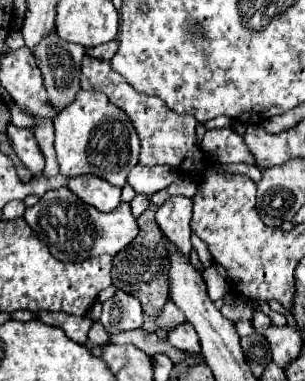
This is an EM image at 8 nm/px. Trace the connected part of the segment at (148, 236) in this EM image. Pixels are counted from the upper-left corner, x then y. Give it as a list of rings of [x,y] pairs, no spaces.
[[[150,205],[140,217],[138,217],[138,225],[140,225],[140,233],[134,239],[134,245],[126,247],[124,251],[120,251],[114,261],[112,261],[112,281],[116,289],[122,289],[130,295],[134,295],[140,303],[146,315],[156,317],[164,305],[168,303],[168,291],[166,291],[166,275],[168,275],[168,255],[164,249],[164,241],[162,241],[162,231],[154,221],[154,213],[156,213],[156,205]]]

